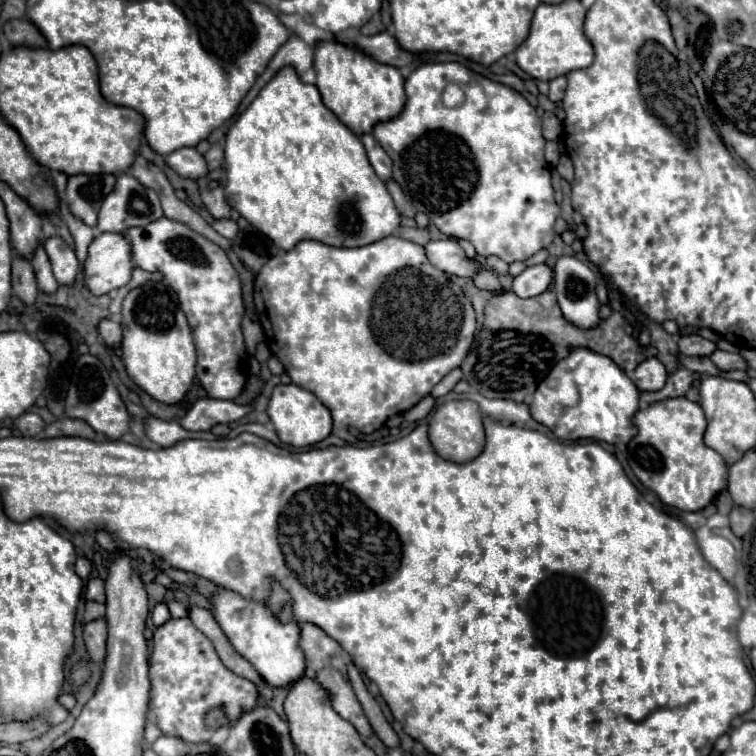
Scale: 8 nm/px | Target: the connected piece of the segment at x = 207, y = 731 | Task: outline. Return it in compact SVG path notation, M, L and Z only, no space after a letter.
M188 617L170 619L154 631L150 679L150 721L154 721L164 735L178 737L186 743L210 741L216 729L232 727L240 715L258 705L256 685L224 667L212 641L198 631Z

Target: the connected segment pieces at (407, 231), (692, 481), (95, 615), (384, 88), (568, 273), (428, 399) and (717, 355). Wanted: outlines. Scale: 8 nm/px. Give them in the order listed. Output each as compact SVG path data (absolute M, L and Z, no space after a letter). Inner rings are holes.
M400 227L400 235L412 243L418 243L418 245L426 245L430 241L430 235L426 229L410 229L410 227Z
M686 397L664 399L664 401L648 405L646 409L638 409L632 421L638 427L638 435L632 437L632 441L628 443L628 465L632 467L640 483L652 489L660 497L662 503L682 509L682 511L700 511L706 505L710 505L714 497L726 487L728 465L720 457L720 453L706 447L702 441L704 431L706 431L706 417L698 403L688 401Z
M87 601L85 603L84 623L104 617L105 611L105 604Z
M334 39L320 41L316 45L314 69L318 73L316 87L324 99L324 105L354 133L364 135L380 121L390 121L404 109L404 77L396 67L376 63L360 49L342 45Z
M560 257L554 265L554 291L564 317L582 327L598 325L600 303L594 295L594 271L576 257Z
M428 395L423 398L412 409L404 413L404 419L409 423L415 423L418 420L424 419L435 407L435 399Z
M714 351L712 355L710 355L710 359L712 359L712 363L718 367L718 369L722 369L722 371L730 371L730 369L746 369L748 365L746 365L746 361L738 355L738 353L726 353L726 351Z

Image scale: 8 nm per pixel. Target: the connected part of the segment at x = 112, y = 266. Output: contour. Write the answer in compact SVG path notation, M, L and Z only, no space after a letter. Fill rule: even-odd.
M102 233L88 249L84 281L94 295L104 295L124 287L132 277L132 269L132 245L128 245L128 239L122 233Z

